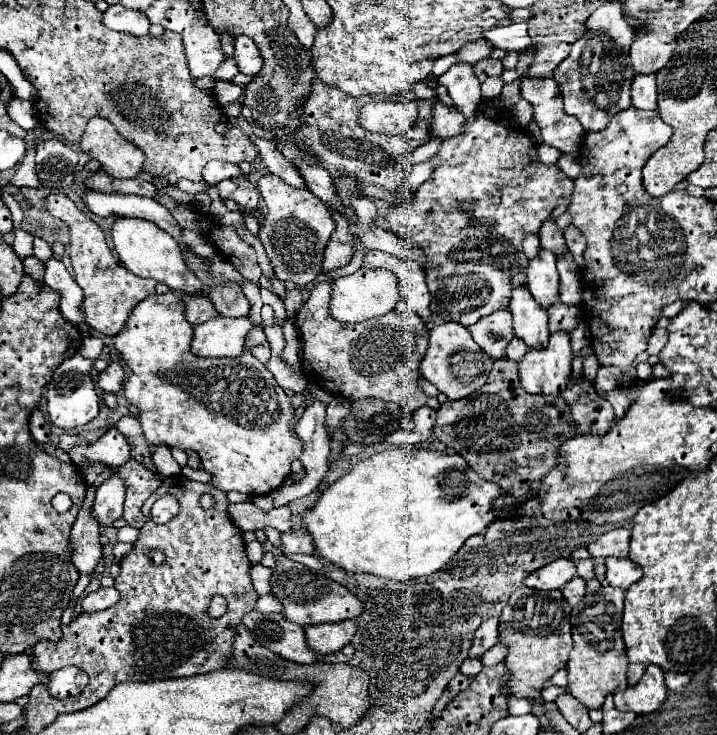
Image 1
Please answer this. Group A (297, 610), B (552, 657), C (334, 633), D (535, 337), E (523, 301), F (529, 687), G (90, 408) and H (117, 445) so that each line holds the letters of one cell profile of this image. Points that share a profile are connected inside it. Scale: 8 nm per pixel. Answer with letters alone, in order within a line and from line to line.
A
B F
C
D E
G
H

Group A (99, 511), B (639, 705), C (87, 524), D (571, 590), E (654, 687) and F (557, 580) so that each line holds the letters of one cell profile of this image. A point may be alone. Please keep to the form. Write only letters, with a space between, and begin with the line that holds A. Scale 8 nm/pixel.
A
B E
C
D
F

